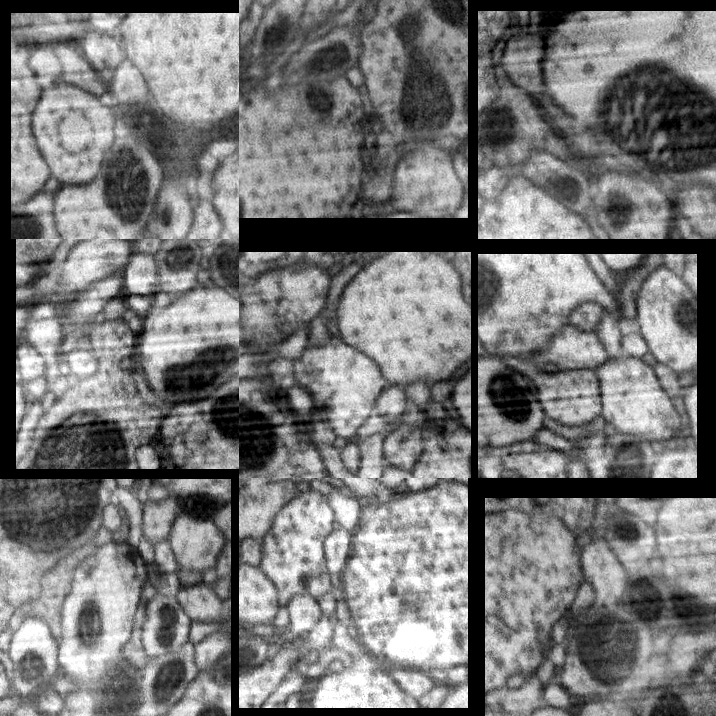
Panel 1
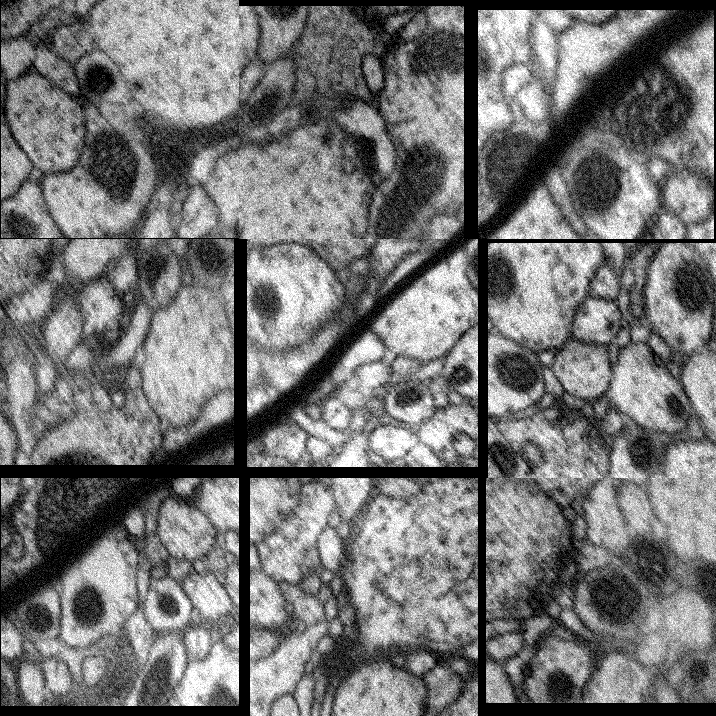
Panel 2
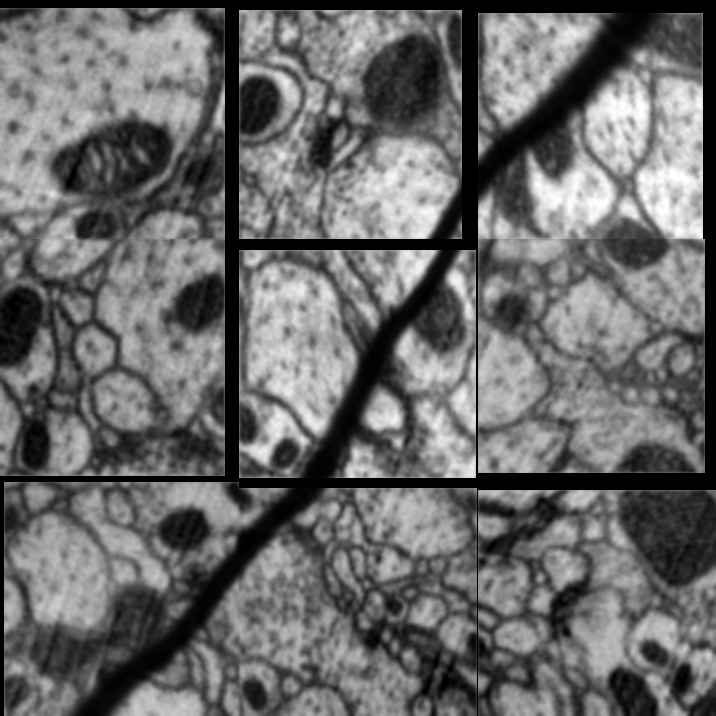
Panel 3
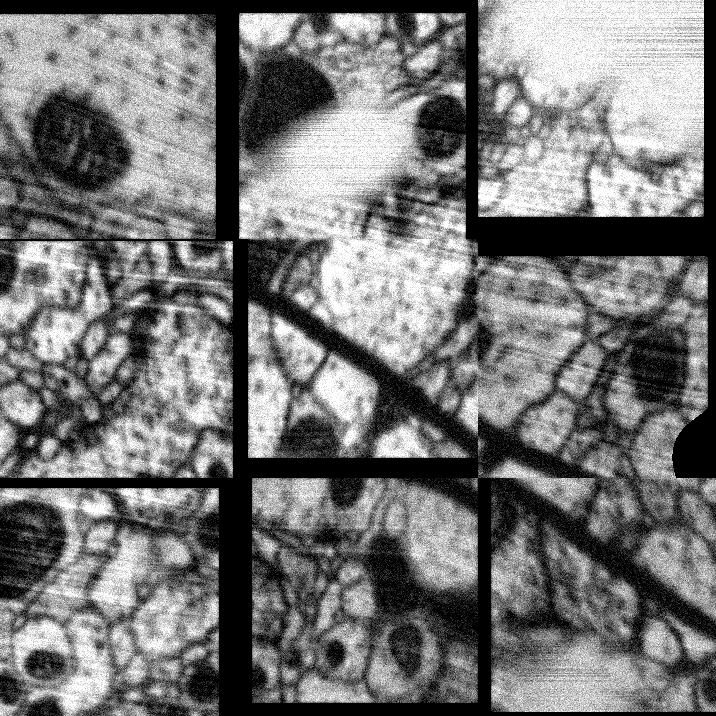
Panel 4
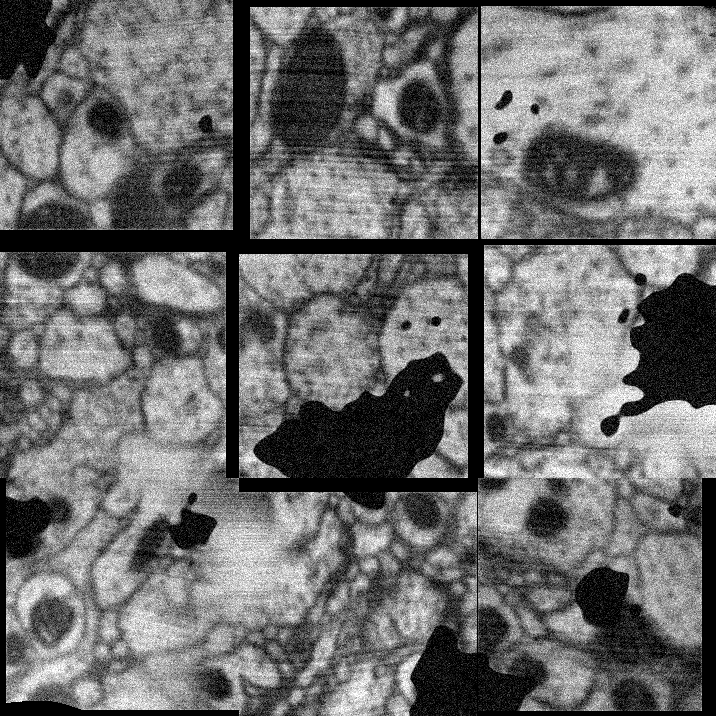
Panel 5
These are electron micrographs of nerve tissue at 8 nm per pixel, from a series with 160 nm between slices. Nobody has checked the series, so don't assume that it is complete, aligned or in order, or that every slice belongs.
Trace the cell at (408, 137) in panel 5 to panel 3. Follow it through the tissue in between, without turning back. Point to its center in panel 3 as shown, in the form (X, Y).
(255, 102)

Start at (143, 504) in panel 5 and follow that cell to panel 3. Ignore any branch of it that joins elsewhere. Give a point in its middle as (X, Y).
(562, 565)

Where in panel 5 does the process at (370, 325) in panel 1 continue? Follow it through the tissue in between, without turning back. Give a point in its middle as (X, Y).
(429, 344)

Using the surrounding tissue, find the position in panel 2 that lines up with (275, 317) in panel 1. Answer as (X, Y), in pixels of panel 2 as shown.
(288, 294)

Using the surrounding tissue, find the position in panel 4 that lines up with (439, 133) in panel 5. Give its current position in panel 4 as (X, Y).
(437, 156)

